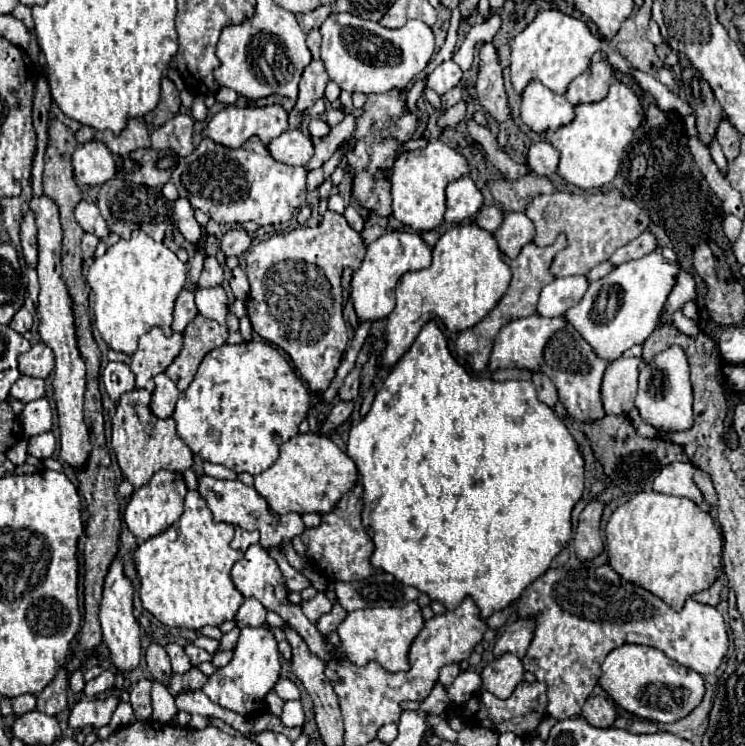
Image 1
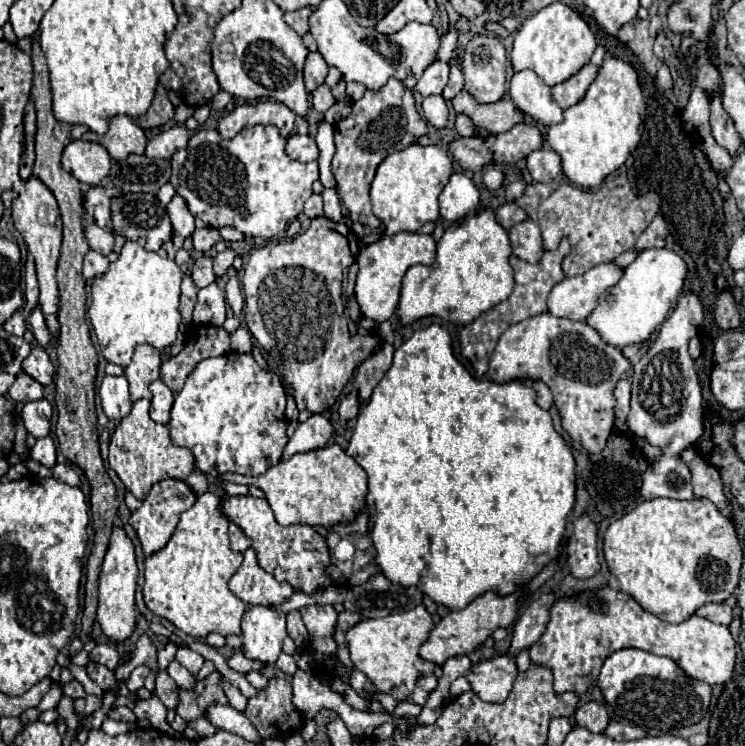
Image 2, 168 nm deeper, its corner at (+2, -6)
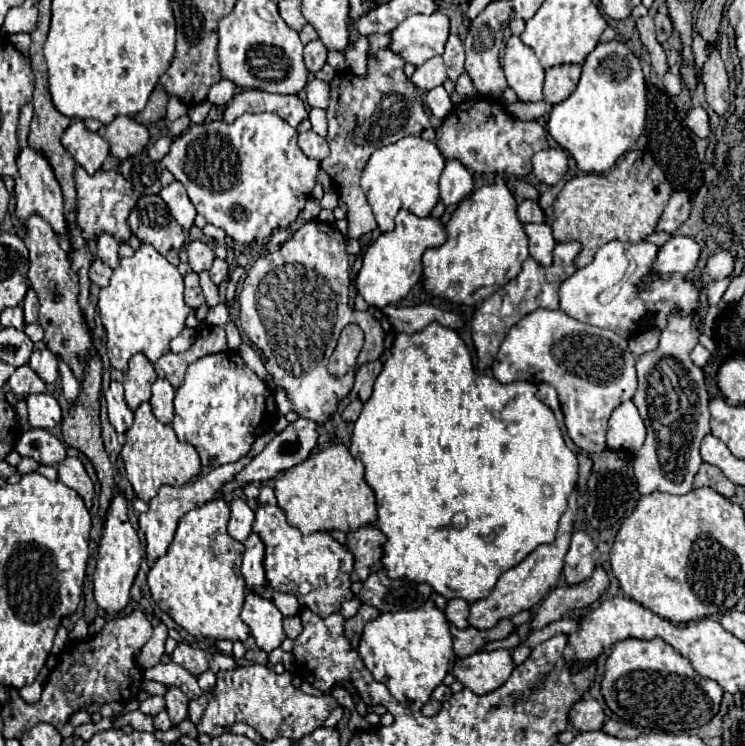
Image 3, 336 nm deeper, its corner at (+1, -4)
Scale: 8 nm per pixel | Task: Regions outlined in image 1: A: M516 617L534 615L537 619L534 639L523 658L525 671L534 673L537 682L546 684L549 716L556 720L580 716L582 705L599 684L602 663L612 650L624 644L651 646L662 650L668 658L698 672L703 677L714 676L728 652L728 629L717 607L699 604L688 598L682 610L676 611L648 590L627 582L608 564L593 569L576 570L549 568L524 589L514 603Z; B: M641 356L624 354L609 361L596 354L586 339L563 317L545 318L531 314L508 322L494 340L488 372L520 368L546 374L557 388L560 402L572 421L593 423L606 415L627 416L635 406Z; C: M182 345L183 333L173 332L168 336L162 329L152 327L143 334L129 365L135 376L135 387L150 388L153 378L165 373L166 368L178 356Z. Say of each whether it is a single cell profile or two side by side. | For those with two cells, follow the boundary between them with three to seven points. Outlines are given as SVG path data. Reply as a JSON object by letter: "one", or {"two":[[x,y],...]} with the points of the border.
{"A":"one","B":{"two":[[610,361],[604,370],[600,387],[601,402],[606,414]]},"C":"one"}

